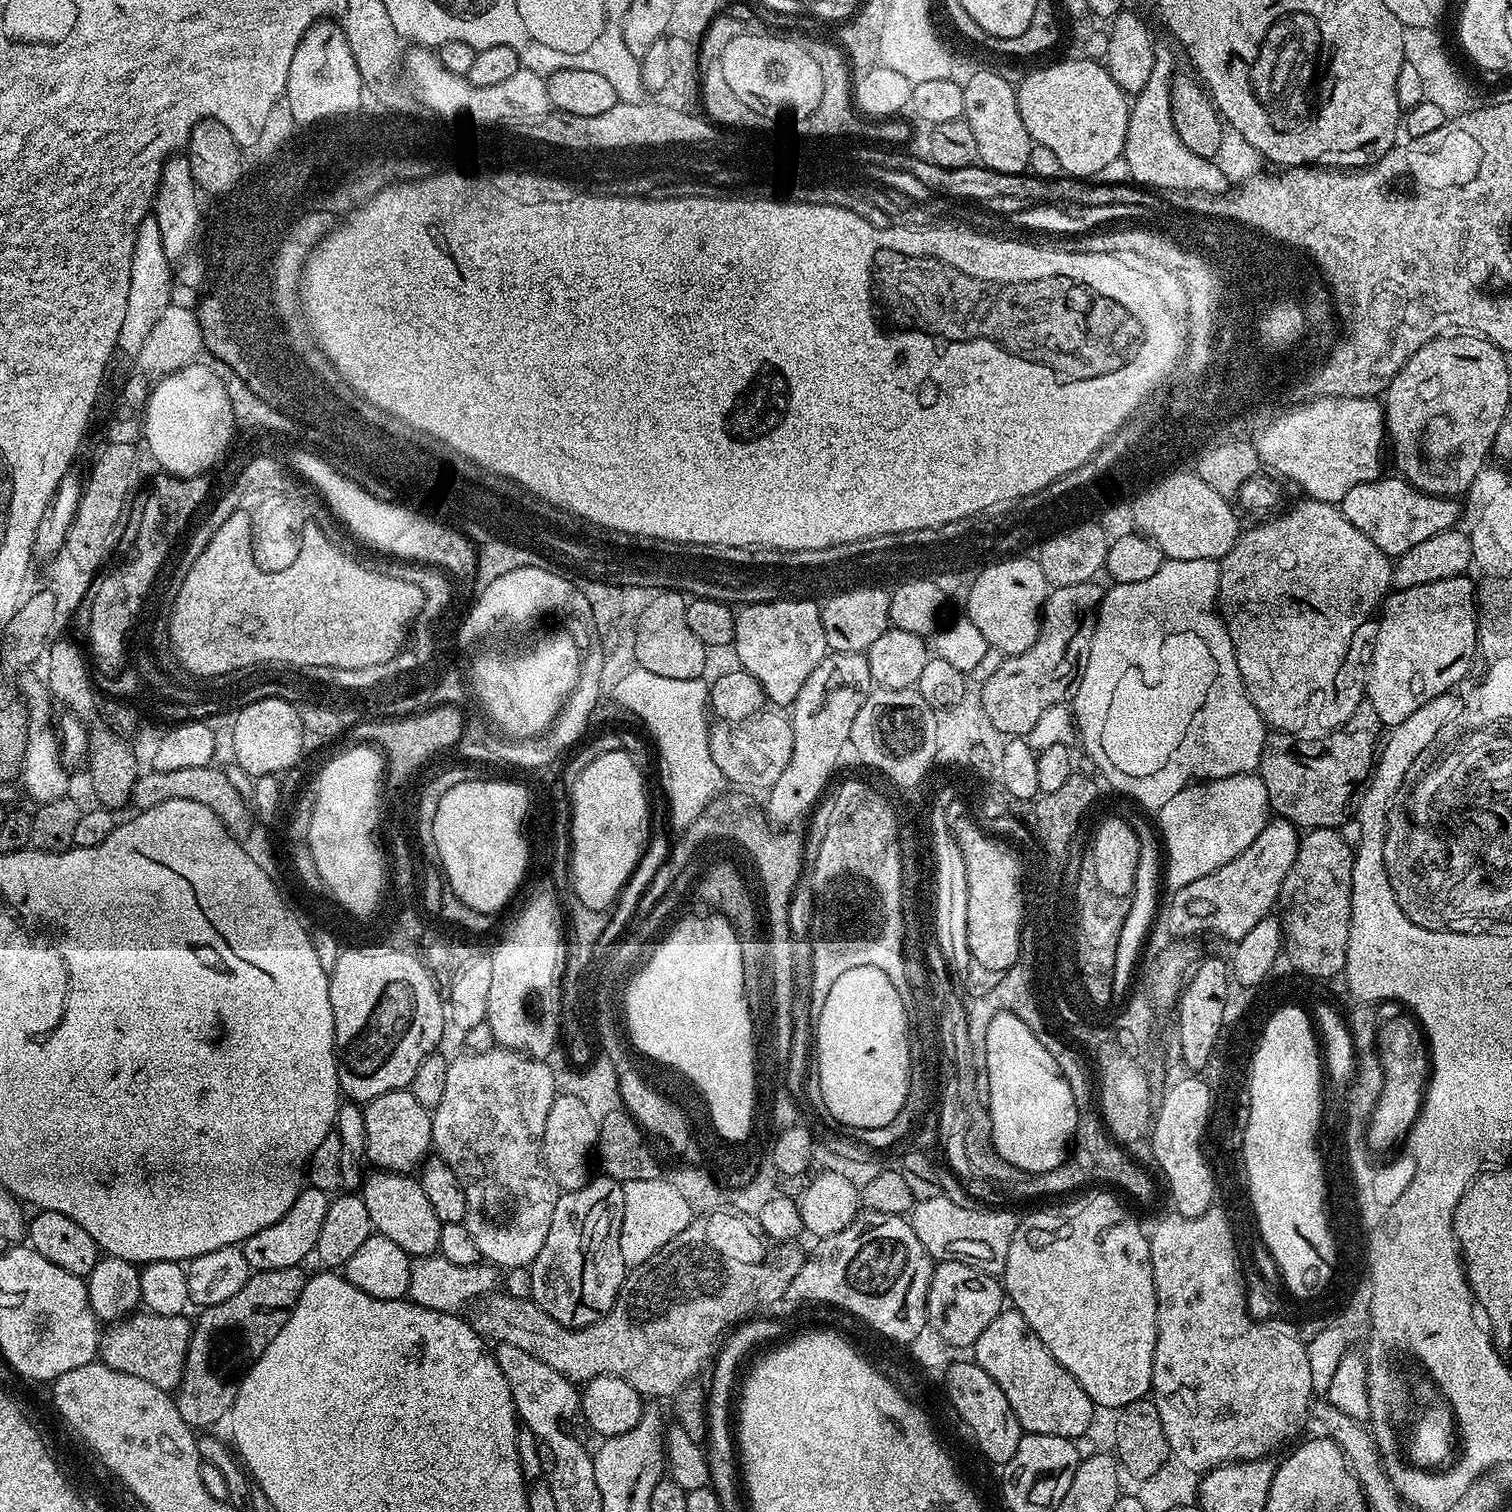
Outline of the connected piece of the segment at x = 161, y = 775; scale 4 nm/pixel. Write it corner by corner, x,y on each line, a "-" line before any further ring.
191,766
180,770
166,770
155,772
148,770
143,773
136,782
131,801
139,811
158,806
162,802
171,800
185,800
186,802
199,802
214,814
228,827
229,832
237,838
244,838
244,835
252,828
254,812
249,801
238,793
230,778
216,766

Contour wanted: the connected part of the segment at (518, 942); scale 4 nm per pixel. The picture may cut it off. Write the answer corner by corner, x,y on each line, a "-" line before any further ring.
557,893
551,896
535,896
533,895
528,905
521,910
516,916
516,921
508,928
508,933
500,940
500,945
490,952
492,958
492,969
490,970
490,1002
488,1003
488,1018
486,1021
486,1028
492,1031
492,1036
497,1045
502,1048
508,1048
512,1052
521,1052
524,1056
531,1056
533,1058
543,1058
548,1055
550,1050
558,1047
558,1040
562,1032
562,1013
561,1013
561,981
564,978
565,964
568,958
569,941
566,939
566,920
562,915
562,904
558,899

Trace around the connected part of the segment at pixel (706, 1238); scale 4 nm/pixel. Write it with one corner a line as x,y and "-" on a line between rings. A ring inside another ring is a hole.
729,1210
697,1215
690,1226
678,1234
678,1238
666,1242
662,1250
625,1275
610,1311
586,1328
567,1328
555,1323
550,1314
540,1311
535,1300
523,1300
507,1294
483,1297
471,1309
470,1323
485,1341
518,1346
573,1382
613,1376
630,1382
630,1386
634,1386
641,1397
672,1398
687,1384
693,1383
703,1368
705,1371
711,1365
716,1349
729,1330
787,1297
788,1287
790,1282
794,1282
794,1274
798,1274
801,1261
796,1260
794,1253
783,1252
780,1248
783,1247
777,1241
768,1239
768,1235
751,1216
-
540,1320
549,1328
540,1328

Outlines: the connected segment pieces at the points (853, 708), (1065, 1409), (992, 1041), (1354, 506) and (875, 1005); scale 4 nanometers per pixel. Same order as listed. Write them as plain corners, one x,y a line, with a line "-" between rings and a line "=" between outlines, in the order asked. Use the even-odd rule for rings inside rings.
829,651
828,655
822,658
822,662
818,662
818,666
814,666
814,670
810,670
810,678
806,678
802,690
798,690
798,698
794,698
794,702
790,705
794,746
790,763
766,794
768,800
764,810
767,819
773,825
786,826
789,820
794,822
800,819
813,806
814,801
819,798
838,764
843,748
849,747
852,723
854,718
858,718
858,710
862,710
862,702
866,702
866,698
873,691
874,685
868,658
863,652
-
810,786
814,787
814,791
806,790
800,796
795,794
799,789
802,790
=
1001,1310
996,1315
994,1322
978,1334
974,1359
982,1370
986,1370
986,1374
990,1374
990,1378
994,1378
994,1382
998,1382
998,1386
1002,1386
1002,1394
1006,1394
1006,1402
1010,1402
1025,1433
1054,1434
1074,1441
1084,1437
1092,1417
1092,1399
1056,1361
1054,1354
1046,1350
1042,1338
1034,1334
1020,1312
=
998,1011
990,1019
986,1031
986,1061
989,1080
986,1116
992,1125
992,1146
996,1154
1006,1162
1020,1168
1025,1174
1053,1170
1064,1162
1070,1152
1070,1141
1079,1124
1079,1109
1076,1108
1070,1082
1063,1076
1054,1057
1042,1046
1034,1031
1016,1013
=
1391,475
1354,486
1354,490
1350,490
1338,505
1346,519
1354,522
1354,526
1358,526
1358,530
1378,546
1378,550
1390,558
1398,558
1406,554
1406,550
1418,546
1418,542
1426,542
1426,538
1434,538
1434,534
1453,531
1459,525
1456,524
1460,520
1459,499
1431,496
1418,491
1399,475
=
872,965
856,966
841,974
818,1018
814,1039
816,1073
820,1075
823,1111
828,1116
840,1116
848,1124
867,1124
886,1126
896,1114
899,1100
904,1100
904,1071
906,1058
904,1051
908,1048
907,1012
903,1009
905,997
896,989
896,984
884,973
883,967

